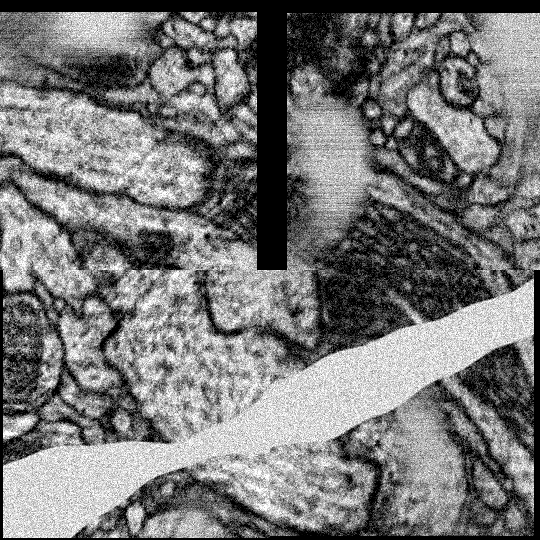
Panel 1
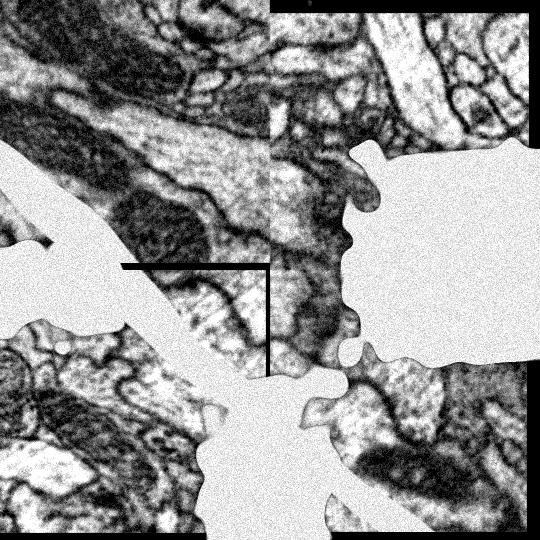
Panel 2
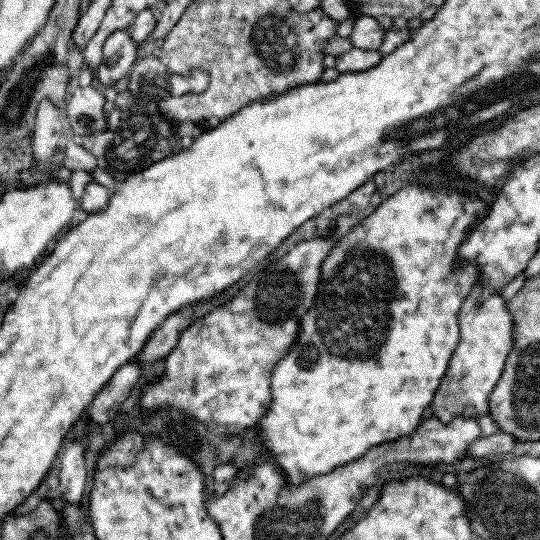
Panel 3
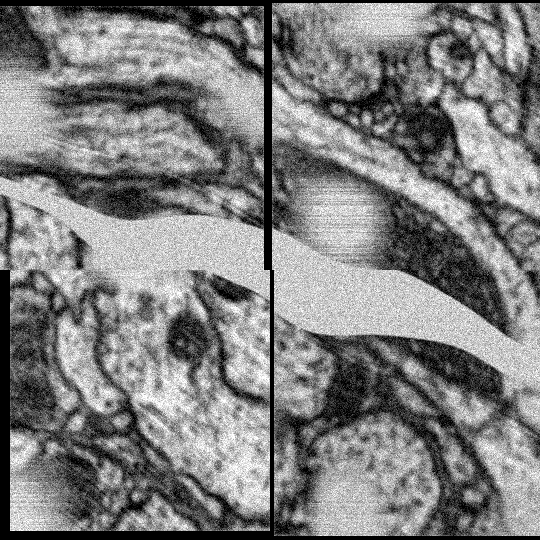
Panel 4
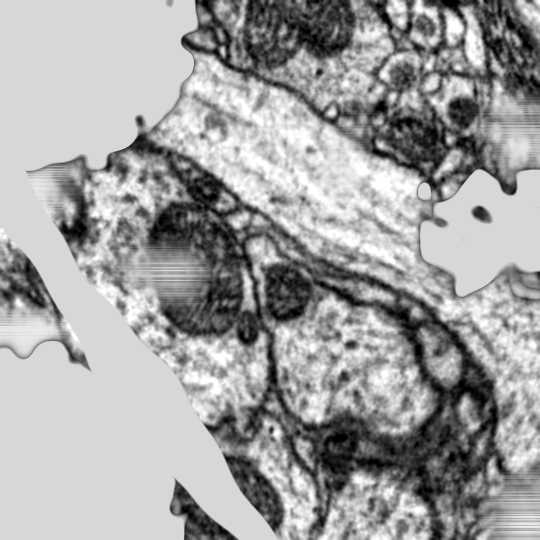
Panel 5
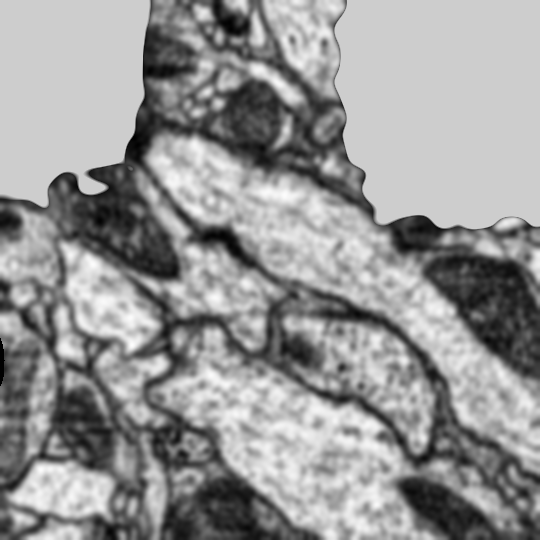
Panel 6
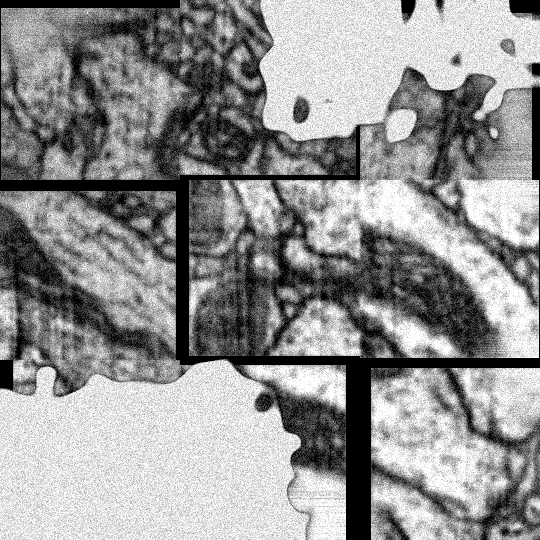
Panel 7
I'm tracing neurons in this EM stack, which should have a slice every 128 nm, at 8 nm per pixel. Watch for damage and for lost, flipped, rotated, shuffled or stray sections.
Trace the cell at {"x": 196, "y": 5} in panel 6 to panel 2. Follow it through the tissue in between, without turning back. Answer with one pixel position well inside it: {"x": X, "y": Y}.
{"x": 176, "y": 32}

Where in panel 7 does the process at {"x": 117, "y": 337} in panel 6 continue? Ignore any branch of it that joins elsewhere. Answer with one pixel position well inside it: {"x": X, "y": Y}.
{"x": 46, "y": 79}

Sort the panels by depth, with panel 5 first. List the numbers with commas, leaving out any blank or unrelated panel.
5, 3, 7, 4, 1, 2, 6

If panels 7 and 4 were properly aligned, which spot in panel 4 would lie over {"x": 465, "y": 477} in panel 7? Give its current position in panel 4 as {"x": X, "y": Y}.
{"x": 249, "y": 473}

